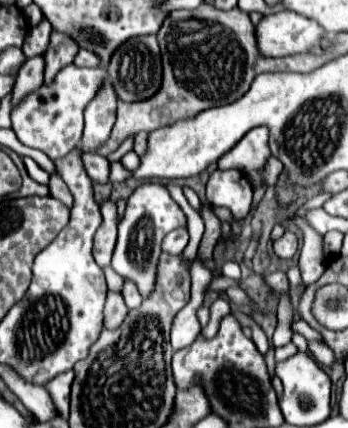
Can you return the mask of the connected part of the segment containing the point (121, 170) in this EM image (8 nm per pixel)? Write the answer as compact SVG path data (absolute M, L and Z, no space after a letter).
M120 161L111 163L110 166L110 182L123 182L132 176L132 172L124 168Z

